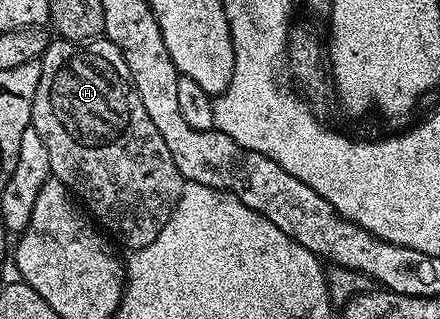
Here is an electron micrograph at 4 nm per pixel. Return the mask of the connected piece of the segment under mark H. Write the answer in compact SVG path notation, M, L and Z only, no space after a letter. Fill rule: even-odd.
M57 38L46 48L40 61L41 77L39 78L39 90L35 90L31 127L39 134L39 138L43 138L43 146L47 146L47 158L49 159L49 171L52 179L63 182L70 193L84 205L88 215L114 241L117 239L123 247L129 248L128 250L136 250L155 242L155 234L159 234L159 230L163 230L167 218L171 218L187 181L179 174L179 166L175 166L175 162L171 158L171 150L167 150L167 142L163 142L163 134L159 134L155 122L151 122L151 117L147 115L147 110L143 106L143 98L139 98L139 90L135 90L131 70L127 70L127 62L123 62L120 50L111 41L104 38L81 43Z

